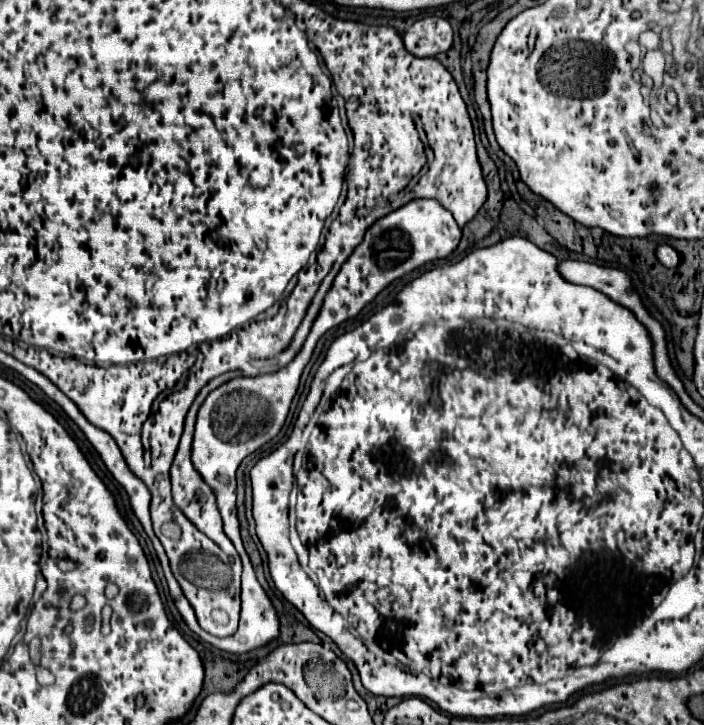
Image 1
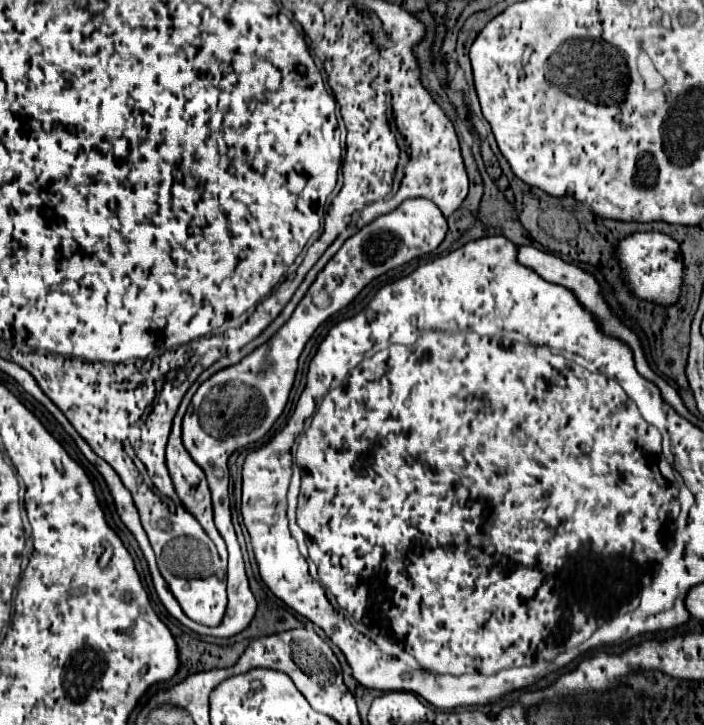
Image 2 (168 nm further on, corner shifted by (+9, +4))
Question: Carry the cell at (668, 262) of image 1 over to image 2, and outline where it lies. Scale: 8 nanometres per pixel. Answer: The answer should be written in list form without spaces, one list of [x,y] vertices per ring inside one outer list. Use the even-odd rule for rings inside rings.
[[[639,232],[627,236],[617,246],[617,258],[621,262],[627,284],[639,298],[653,300],[663,306],[669,306],[677,300],[683,282],[683,262],[679,254],[679,244],[671,236],[659,232]]]

